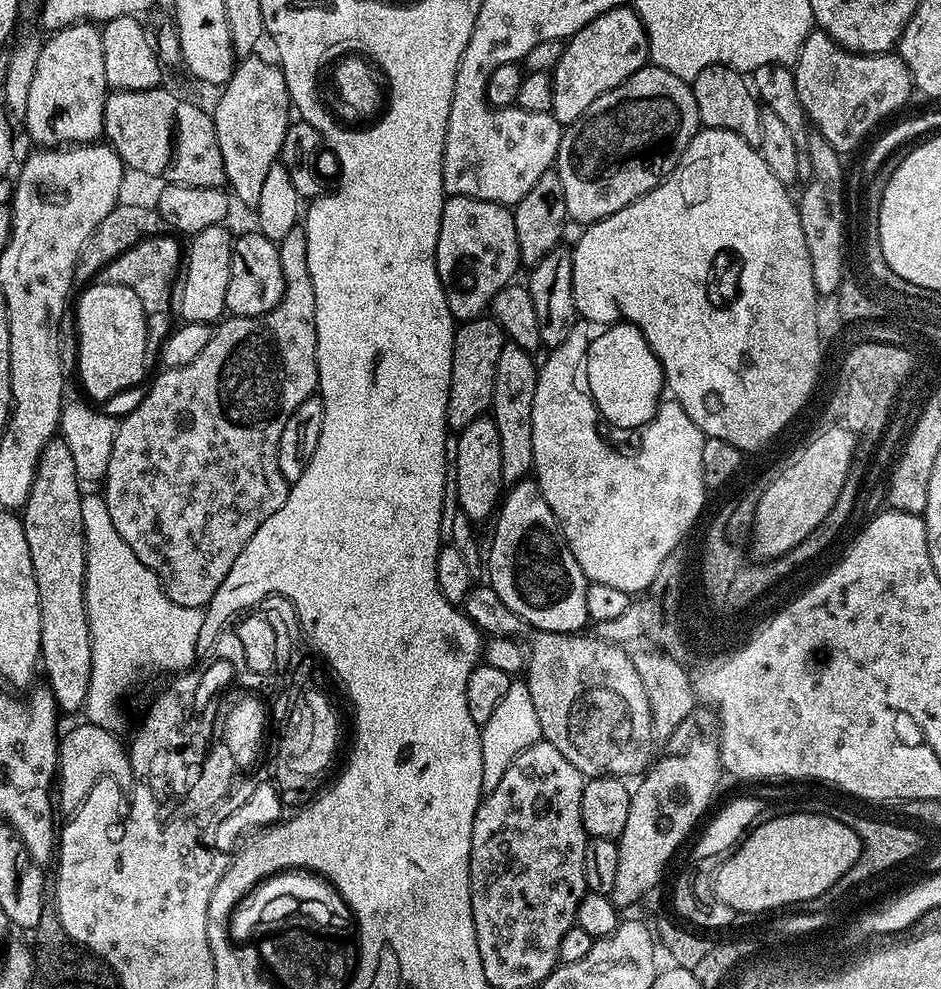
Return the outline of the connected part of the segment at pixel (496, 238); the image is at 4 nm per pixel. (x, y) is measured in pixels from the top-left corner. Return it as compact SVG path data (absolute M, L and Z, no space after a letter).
M469 196L445 199L442 222L438 226L436 269L453 320L463 322L485 315L496 295L517 279L516 271L521 270L522 263L512 214L509 205L498 202Z

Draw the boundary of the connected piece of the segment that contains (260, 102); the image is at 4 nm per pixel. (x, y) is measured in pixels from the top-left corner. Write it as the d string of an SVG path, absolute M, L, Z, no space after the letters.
M237 67L231 80L223 85L221 92L224 93L216 109L210 112L218 134L218 146L222 150L227 187L235 199L237 196L248 206L258 202L262 178L266 178L266 170L277 163L280 147L290 127L288 115L291 117L294 112L284 73L272 68Z

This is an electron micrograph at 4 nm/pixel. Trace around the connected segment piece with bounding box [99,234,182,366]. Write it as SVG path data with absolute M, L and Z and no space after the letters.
M152 234L140 240L133 248L126 249L121 256L107 261L99 276L99 279L105 284L118 284L134 290L134 294L138 294L138 302L142 302L142 310L152 319L152 324L146 322L146 358L144 362L148 366L157 363L168 333L174 327L174 321L172 321L174 285L177 283L178 273L182 268L182 244L180 248L179 242L176 241L179 239L175 235L167 235L155 236Z

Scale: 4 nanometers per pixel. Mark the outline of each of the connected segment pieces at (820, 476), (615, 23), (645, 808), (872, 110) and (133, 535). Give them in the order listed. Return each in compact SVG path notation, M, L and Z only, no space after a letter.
M825 427L800 452L789 468L780 468L778 478L766 487L754 514L750 535L751 551L767 562L784 556L798 546L830 512L842 486L849 478L856 454L857 437L846 429Z
M635 7L611 8L594 18L585 28L575 29L565 43L564 53L552 69L551 114L561 126L573 124L602 94L614 90L626 78L649 63L648 35Z
M693 710L666 744L680 749L657 759L643 773L640 781L644 781L635 785L632 794L626 830L618 841L618 874L610 899L620 910L638 903L663 878L664 867L711 806L722 777L718 721L711 711Z
M814 30L806 38L799 58L794 65L794 75L798 86L798 98L804 107L808 123L815 131L826 138L830 146L841 154L847 154L851 148L856 148L864 140L864 135L875 126L879 120L887 118L891 112L896 112L914 93L912 75L908 63L899 54L878 52L861 54L851 52L838 42L834 42L826 33Z
M297 226L288 231L286 238L278 241L278 262L282 262L282 278L284 293L274 310L261 316L229 315L223 322L215 325L210 342L206 342L206 350L194 358L194 362L184 364L181 368L164 368L161 376L148 388L148 393L140 400L140 405L123 421L119 421L114 438L114 450L110 450L110 466L102 481L102 495L106 502L106 510L110 510L110 522L118 534L122 534L122 542L134 550L134 558L142 562L160 579L164 593L178 606L194 606L207 608L210 598L214 598L218 586L222 586L222 578L230 574L230 566L234 566L234 558L242 554L246 542L254 538L254 530L274 510L286 502L290 482L278 470L278 442L282 438L282 430L290 418L290 414L312 396L318 388L320 375L316 365L316 311L314 310L314 282L310 282L310 266L306 258L306 234L303 227Z

